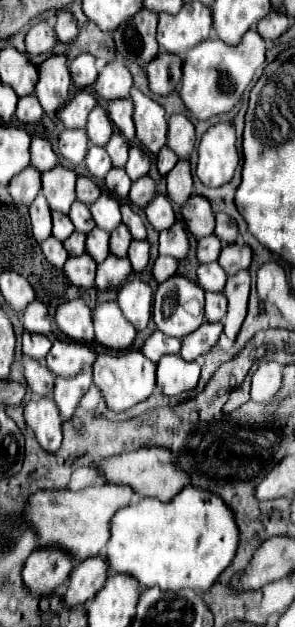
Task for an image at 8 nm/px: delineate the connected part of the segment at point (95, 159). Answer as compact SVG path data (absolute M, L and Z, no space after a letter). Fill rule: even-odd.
M91 146L91 148L87 150L85 166L87 166L87 170L89 170L89 176L93 176L93 178L97 178L97 180L103 180L105 174L113 168L109 156L105 154L105 148L101 148L101 146Z

